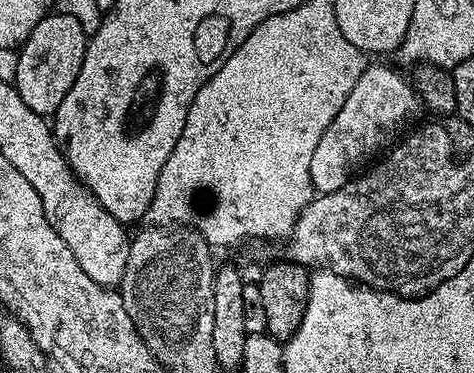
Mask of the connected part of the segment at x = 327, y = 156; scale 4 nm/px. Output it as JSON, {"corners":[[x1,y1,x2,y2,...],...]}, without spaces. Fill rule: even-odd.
{"corners":[[382,64,368,66,360,74,356,86,352,86,352,94,348,94,340,114,332,118,332,126,324,130,316,151,312,153,310,181,315,193,335,192,354,179,367,161,377,157,387,145,407,131,406,123,417,112,420,112,420,101,407,77,405,80,396,69,385,68]]}

